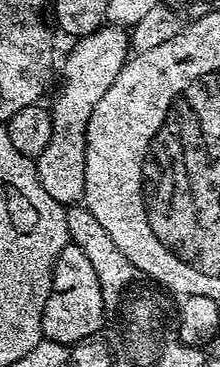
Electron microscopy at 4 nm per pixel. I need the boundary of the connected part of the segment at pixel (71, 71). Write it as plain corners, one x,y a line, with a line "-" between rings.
105,24
97,32
76,39
72,46
63,68
62,87
51,103
53,133
48,147
35,162
43,190
64,206
76,205
82,201
89,118
98,101
105,96
120,74
131,52
128,31
114,24

